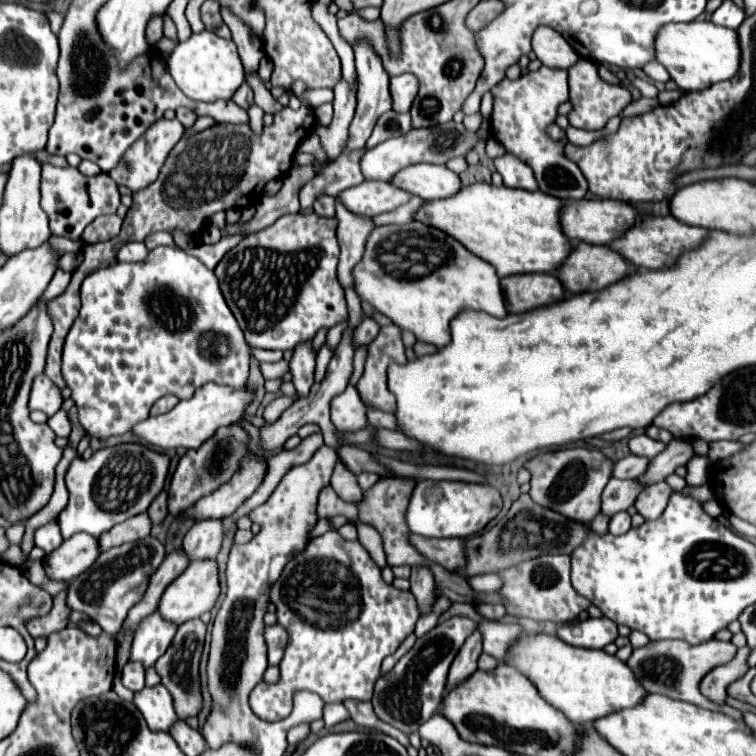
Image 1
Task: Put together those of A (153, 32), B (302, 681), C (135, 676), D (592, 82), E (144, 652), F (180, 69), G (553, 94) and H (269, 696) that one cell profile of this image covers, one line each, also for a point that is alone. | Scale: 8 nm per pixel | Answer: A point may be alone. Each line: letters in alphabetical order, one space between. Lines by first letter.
A
B H
C
D
E
F
G

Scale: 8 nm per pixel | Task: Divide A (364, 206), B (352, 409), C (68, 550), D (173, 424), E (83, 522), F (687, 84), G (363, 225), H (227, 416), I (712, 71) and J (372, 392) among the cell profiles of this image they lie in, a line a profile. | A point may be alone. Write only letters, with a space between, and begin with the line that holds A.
A
B
C
D H
E
F I
G
J

